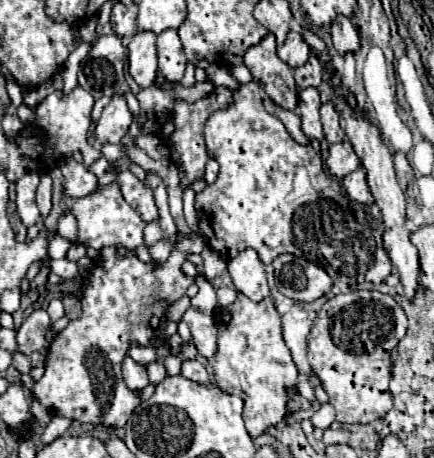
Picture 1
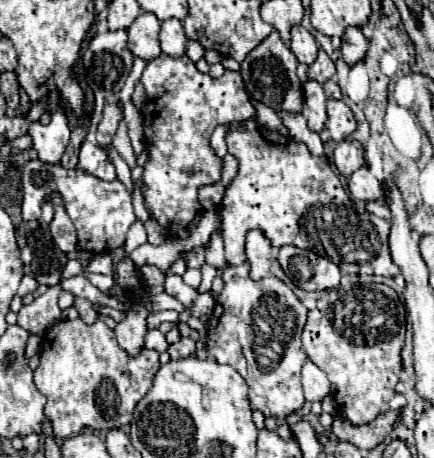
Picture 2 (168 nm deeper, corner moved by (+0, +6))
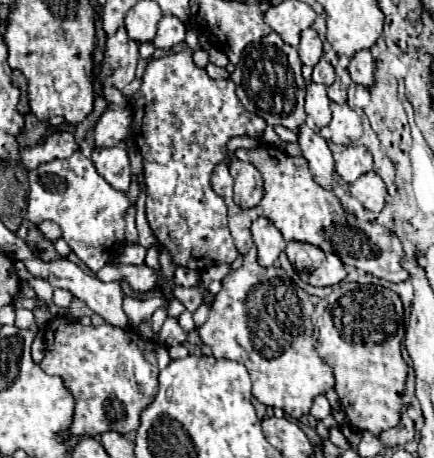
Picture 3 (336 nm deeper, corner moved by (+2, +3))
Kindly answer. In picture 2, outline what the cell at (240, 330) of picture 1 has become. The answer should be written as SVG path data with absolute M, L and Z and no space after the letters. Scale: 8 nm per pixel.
M250 262L224 268L222 280L224 290L218 294L214 314L208 320L208 354L242 374L250 386L252 410L262 410L264 416L278 418L298 412L306 402L300 382L300 370L308 362L300 340L306 326L306 306L272 274L262 280L252 280Z

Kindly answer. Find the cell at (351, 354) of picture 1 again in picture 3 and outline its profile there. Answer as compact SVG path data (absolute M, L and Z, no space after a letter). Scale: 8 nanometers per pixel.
M342 281L316 305L312 327L316 353L334 369L334 389L348 423L372 435L396 427L408 371L400 355L400 343L404 339L404 309L400 297L392 289L380 285Z

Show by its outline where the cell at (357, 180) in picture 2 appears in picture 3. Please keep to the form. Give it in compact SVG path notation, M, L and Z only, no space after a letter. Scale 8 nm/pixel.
M364 173L350 185L352 197L356 197L366 209L370 211L382 211L384 197L386 197L386 185L384 181L374 173Z

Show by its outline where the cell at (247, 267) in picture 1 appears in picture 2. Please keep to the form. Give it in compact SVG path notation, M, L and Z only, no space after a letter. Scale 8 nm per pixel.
M250 230L246 236L246 256L252 264L250 276L252 280L260 280L270 274L270 266L274 260L274 248L262 230Z

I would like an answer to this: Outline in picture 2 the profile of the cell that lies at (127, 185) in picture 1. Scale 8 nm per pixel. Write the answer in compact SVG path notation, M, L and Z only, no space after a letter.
M160 54L158 58L150 60L144 74L142 84L146 88L146 106L142 108L144 118L144 140L148 148L148 160L144 164L144 176L146 192L144 192L144 204L150 212L150 218L154 218L164 230L168 230L168 238L188 238L190 232L200 222L204 208L198 200L198 190L206 184L216 184L222 178L222 158L214 154L210 146L210 134L218 124L230 124L230 122L244 122L256 116L256 110L244 90L240 72L226 70L220 78L212 78L208 74L198 72L194 62L188 56L172 58L166 54Z

